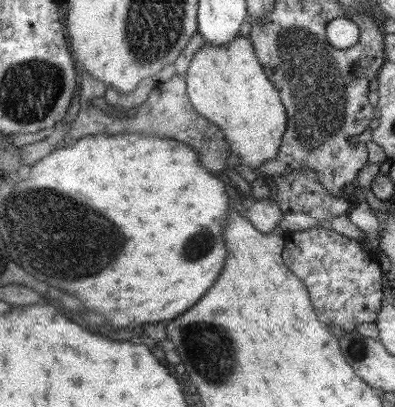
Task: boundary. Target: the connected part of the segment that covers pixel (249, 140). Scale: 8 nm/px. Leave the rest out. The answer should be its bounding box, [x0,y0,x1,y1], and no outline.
[185,36,288,169]

